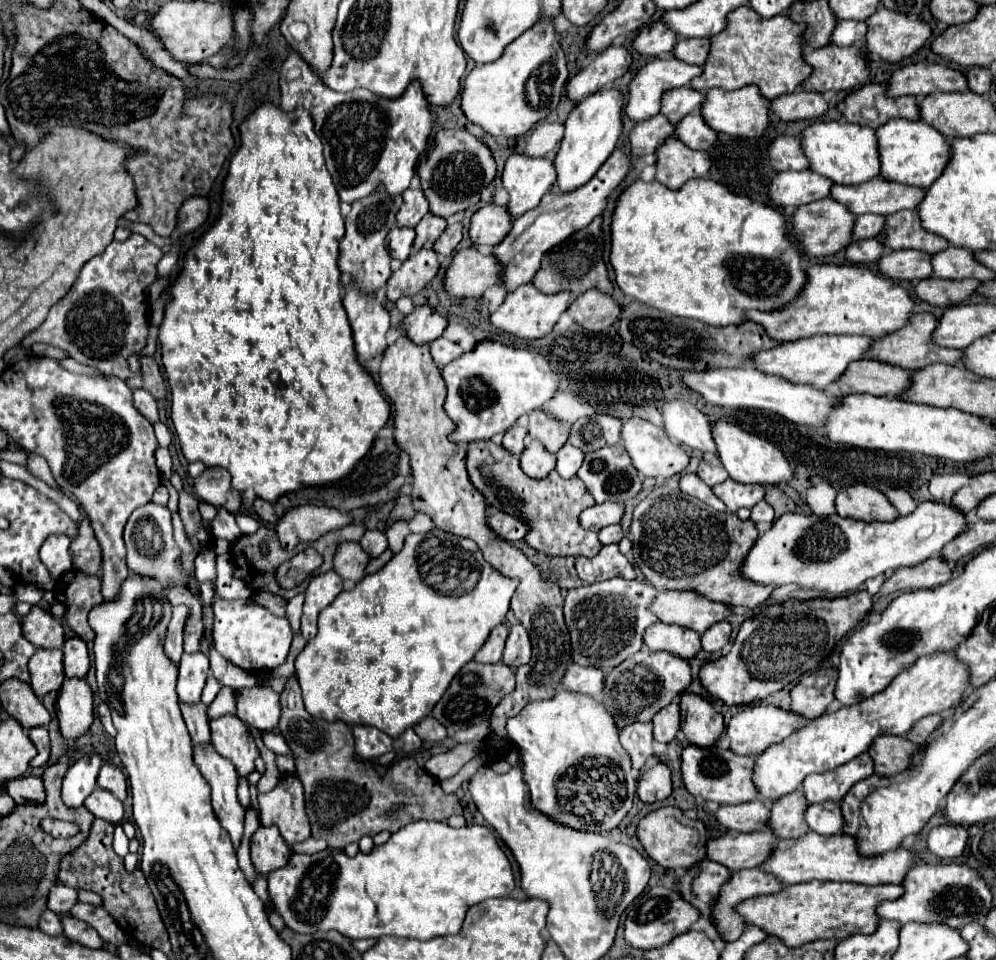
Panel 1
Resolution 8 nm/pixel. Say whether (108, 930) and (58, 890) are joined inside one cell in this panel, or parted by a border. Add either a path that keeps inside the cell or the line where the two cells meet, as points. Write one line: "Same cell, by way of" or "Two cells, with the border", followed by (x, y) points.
Two cells, with the border (70, 914), (73, 905), (75, 905), (75, 903), (78, 902)

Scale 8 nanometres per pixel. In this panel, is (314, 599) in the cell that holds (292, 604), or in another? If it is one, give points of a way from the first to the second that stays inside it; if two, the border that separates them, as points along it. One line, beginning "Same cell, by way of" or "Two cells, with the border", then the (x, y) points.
Two cells, with the border (300, 634), (300, 620), (302, 617), (304, 594)

